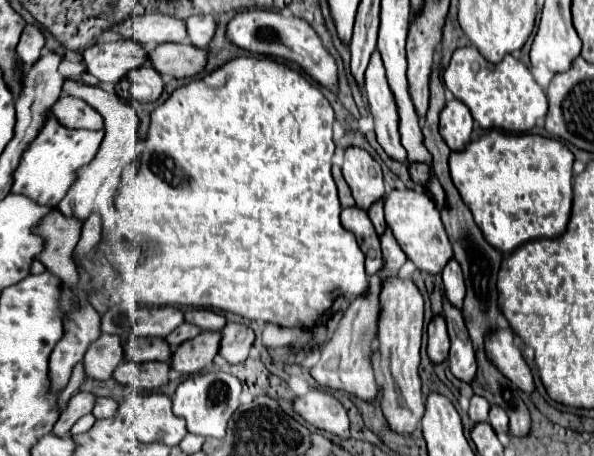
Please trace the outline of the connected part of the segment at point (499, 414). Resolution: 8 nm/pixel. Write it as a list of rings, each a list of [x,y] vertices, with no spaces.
[[[492,405],[490,409],[490,425],[494,427],[496,433],[506,433],[508,435],[508,415],[502,407]]]

